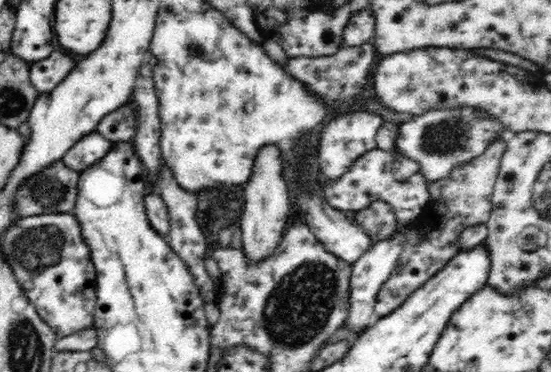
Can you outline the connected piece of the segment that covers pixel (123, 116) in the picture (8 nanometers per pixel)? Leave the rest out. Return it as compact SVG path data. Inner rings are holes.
M128 103L105 115L95 131L112 143L132 141L136 129L136 110L132 103Z

